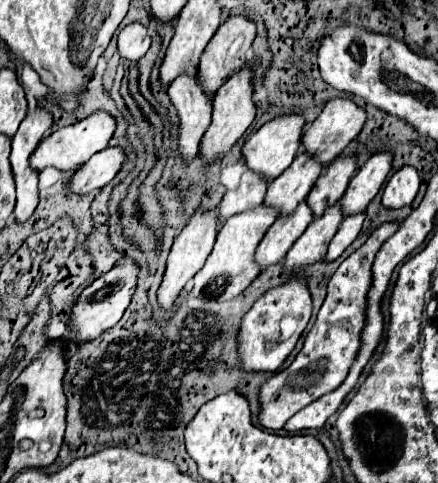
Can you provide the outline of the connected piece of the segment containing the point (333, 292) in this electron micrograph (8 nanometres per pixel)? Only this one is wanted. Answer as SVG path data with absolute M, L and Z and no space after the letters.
M387 222L381 224L377 230L373 230L367 242L359 250L355 250L349 258L345 258L337 268L337 272L331 276L327 286L327 298L317 314L317 322L305 336L305 344L301 352L287 368L275 372L259 388L261 416L257 416L257 422L263 428L271 428L271 430L283 428L283 424L293 414L297 414L301 408L305 408L319 396L333 392L345 380L349 366L355 360L359 348L359 332L365 324L363 308L365 308L367 290L371 286L371 264L375 252L397 230L397 226L399 226L397 222Z

